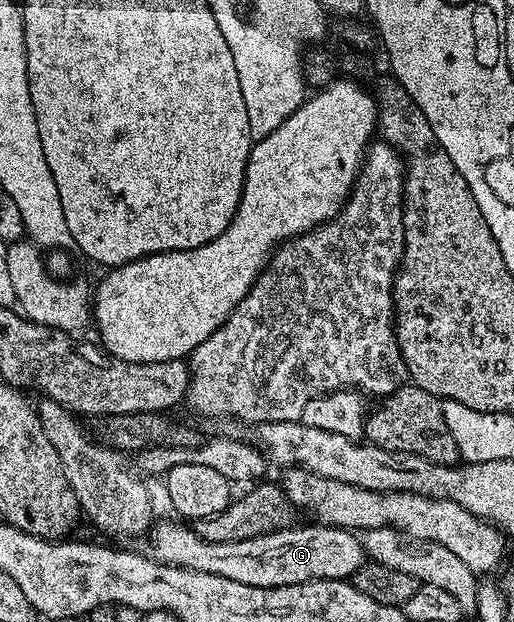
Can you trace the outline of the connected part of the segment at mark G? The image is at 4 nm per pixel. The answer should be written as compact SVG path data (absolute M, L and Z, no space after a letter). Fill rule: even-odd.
M159 519L148 533L150 540L149 555L160 564L171 564L177 568L188 570L204 570L208 574L220 574L224 578L232 578L232 582L244 582L244 586L292 586L313 580L345 580L353 577L360 566L367 563L366 549L361 539L349 528L333 528L331 524L306 522L301 526L285 528L272 534L264 534L256 538L248 538L244 542L204 542L195 534L193 527L187 523L174 520Z

